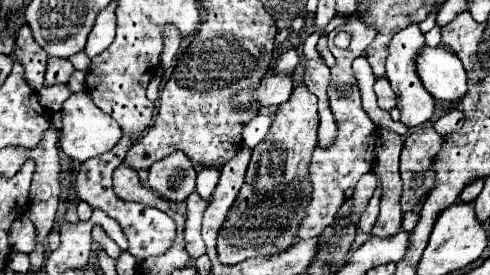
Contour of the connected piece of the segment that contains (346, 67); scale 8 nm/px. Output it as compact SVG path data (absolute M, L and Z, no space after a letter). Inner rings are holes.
M352 21L352 23L346 23L338 29L334 29L332 33L328 33L330 51L336 57L336 65L332 67L332 81L328 87L328 97L330 97L330 109L338 123L338 137L336 137L336 143L328 151L322 151L320 147L316 147L316 151L312 155L312 163L308 167L310 179L312 179L312 203L306 209L306 219L298 231L298 237L302 237L302 239L314 239L322 233L324 227L332 225L338 207L344 203L344 191L348 187L354 187L364 173L372 171L374 143L376 143L378 127L372 123L372 119L362 109L358 83L352 75L352 61L362 55L362 51L376 39L376 35L378 35L378 31L370 23L364 23L364 21ZM340 31L346 31L352 35L352 41L346 49L338 49L334 45L334 37Z

